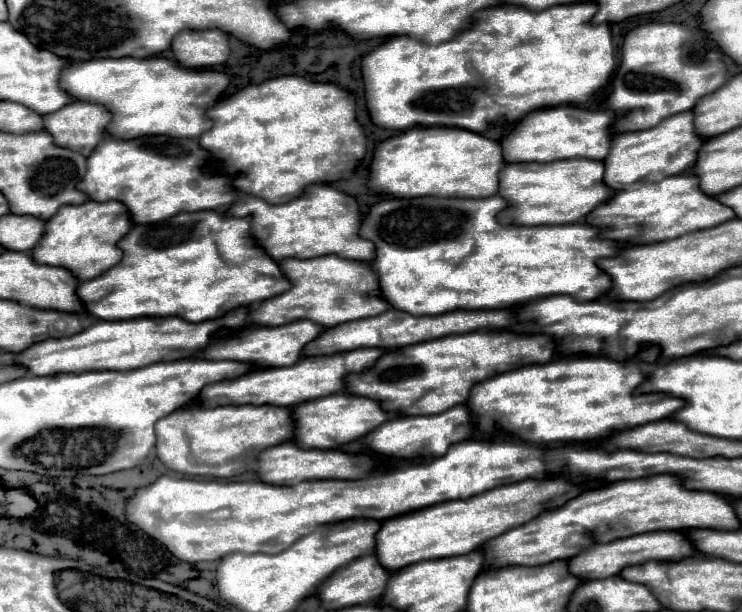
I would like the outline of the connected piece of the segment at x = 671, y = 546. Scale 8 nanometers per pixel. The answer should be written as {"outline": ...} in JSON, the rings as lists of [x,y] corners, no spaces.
{"outline":[[[649,532],[649,534],[639,534],[639,536],[623,538],[623,540],[613,540],[607,544],[593,544],[589,550],[585,548],[583,552],[579,552],[571,560],[567,560],[567,566],[573,576],[579,576],[579,580],[599,580],[599,578],[619,574],[625,566],[643,564],[647,560],[659,560],[659,562],[679,560],[679,558],[685,558],[691,554],[697,554],[697,552],[691,548],[691,544],[687,544],[687,538],[683,534],[679,534],[679,532]]]}

